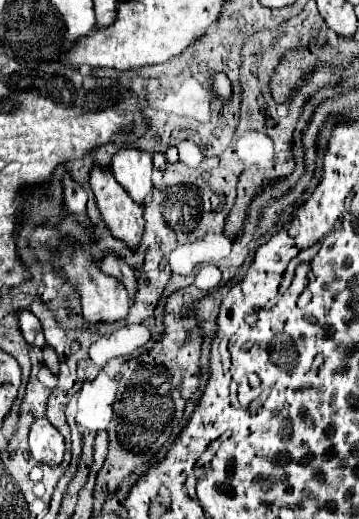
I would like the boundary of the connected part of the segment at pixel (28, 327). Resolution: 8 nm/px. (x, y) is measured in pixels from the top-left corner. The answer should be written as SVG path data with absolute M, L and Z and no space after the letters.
M29 309L19 311L19 327L21 327L21 333L23 333L23 337L29 345L33 345L33 347L43 347L45 345L41 321Z

